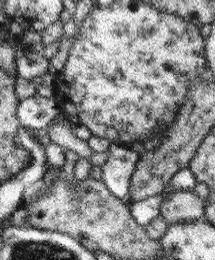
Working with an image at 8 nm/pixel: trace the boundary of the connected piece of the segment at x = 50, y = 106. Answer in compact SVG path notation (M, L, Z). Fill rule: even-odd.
M33 95L18 100L16 118L20 128L30 129L35 132L47 127L59 112L59 106L55 105L53 98L45 98Z

